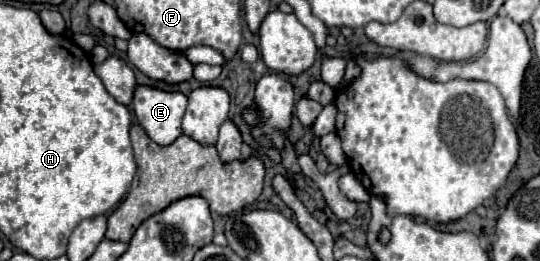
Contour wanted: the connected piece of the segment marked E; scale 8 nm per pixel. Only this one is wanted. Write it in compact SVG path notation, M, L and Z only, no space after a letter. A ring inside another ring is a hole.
M138 86L132 108L138 124L160 146L172 144L182 134L182 116L186 112L186 96L180 92L162 92L150 86Z

